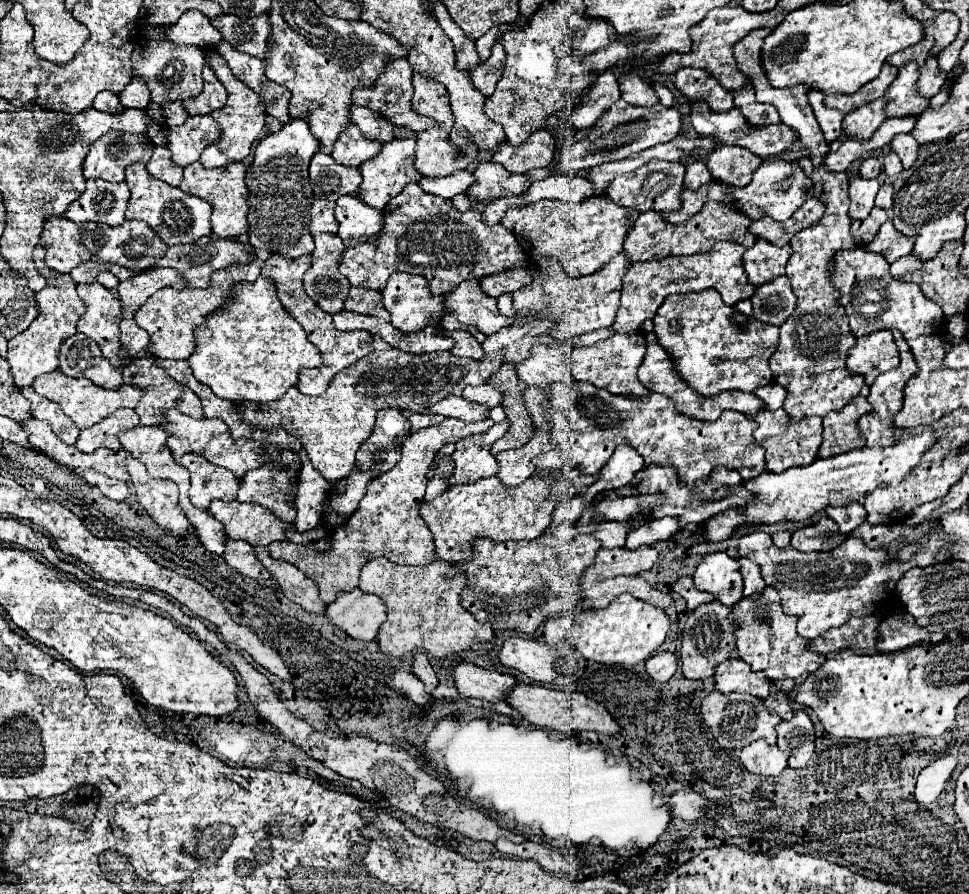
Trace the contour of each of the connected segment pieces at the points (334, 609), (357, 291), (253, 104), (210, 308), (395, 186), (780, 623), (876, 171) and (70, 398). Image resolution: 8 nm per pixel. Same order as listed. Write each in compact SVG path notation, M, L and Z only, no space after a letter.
M355 588L353 592L347 592L347 594L341 592L337 600L327 606L325 616L329 618L333 626L341 628L355 640L375 640L379 626L385 622L385 608L383 608L383 602L375 594L365 594L359 588Z
M351 288L347 300L345 300L345 310L367 314L367 316L377 316L381 320L389 320L389 312L381 304L381 292L369 292L363 288Z
M207 52L207 64L215 72L215 76L219 78L219 82L225 86L225 90L229 94L227 104L221 110L211 112L211 116L217 120L217 124L221 128L221 140L217 144L207 146L201 154L203 166L217 168L217 166L227 166L231 162L241 162L249 156L251 144L261 136L261 132L265 128L265 104L263 104L263 98L259 94L251 92L251 88L247 88L241 80L237 80L231 74L231 68L227 68L227 62L217 52Z
M255 258L251 264L233 264L223 272L215 272L215 276L211 278L211 286L205 290L185 288L177 292L173 288L161 288L151 298L147 298L147 302L135 312L135 322L149 334L147 352L163 360L187 360L195 352L195 328L201 326L209 314L213 314L227 302L227 298L231 296L231 288L241 282L253 282L261 274L263 264L263 260Z
M415 136L395 138L387 144L383 144L383 150L375 158L371 158L359 166L359 170L363 174L363 184L361 184L361 192L359 192L363 202L369 204L371 208L383 210L387 206L387 202L391 198L399 196L401 190L409 182L417 182L421 178L421 174L415 170L413 162L415 162Z
M767 586L763 596L749 596L741 598L739 604L731 606L735 612L735 620L739 620L741 628L735 632L737 638L737 656L745 660L751 670L763 670L771 680L781 678L801 678L805 676L807 668L821 660L819 654L807 650L807 640L797 634L797 620L795 616L783 614L783 606L777 602L777 590Z
M877 158L865 160L865 162L861 164L861 168L859 168L859 174L861 174L863 178L877 178L877 176L881 174L881 162L879 162Z
M51 372L51 374L43 374L39 378L35 378L33 382L33 390L37 394L41 394L47 400L53 400L61 406L61 410L77 424L77 428L89 428L105 418L109 418L115 410L119 408L137 408L137 402L141 398L141 390L137 386L131 384L123 384L117 390L105 390L99 388L97 384L91 384L87 378L69 378L63 372Z

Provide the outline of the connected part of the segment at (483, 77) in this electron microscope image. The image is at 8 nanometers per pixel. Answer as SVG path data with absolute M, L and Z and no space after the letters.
M495 42L493 52L489 56L489 60L485 64L479 64L477 68L473 68L471 74L471 84L483 94L483 96L491 96L491 92L495 90L501 74L503 74L503 66L505 66L505 52L501 42Z

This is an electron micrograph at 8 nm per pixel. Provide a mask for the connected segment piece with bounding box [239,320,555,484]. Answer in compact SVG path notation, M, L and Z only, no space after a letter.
M541 320L539 324L531 324L531 328L519 328L519 324L515 324L515 328L503 328L501 332L495 332L495 336L487 336L483 342L485 360L481 362L457 358L451 352L419 356L405 354L379 336L373 336L375 352L339 372L323 396L305 396L297 392L297 388L289 388L281 400L273 400L271 404L243 402L239 412L243 414L243 420L255 428L283 426L287 432L297 436L301 446L307 450L313 468L323 472L329 484L335 484L353 472L355 452L361 442L371 436L379 410L395 406L401 410L427 412L431 404L447 396L461 396L467 384L483 384L501 362L517 364L519 360L525 360L531 354L531 344L555 344L555 340L547 336L547 324L551 324L551 320Z

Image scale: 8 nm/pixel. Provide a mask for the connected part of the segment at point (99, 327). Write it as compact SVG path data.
M99 282L77 284L77 294L87 308L85 316L77 322L77 332L93 338L103 356L111 360L111 364L119 366L119 320L123 318L119 300Z

